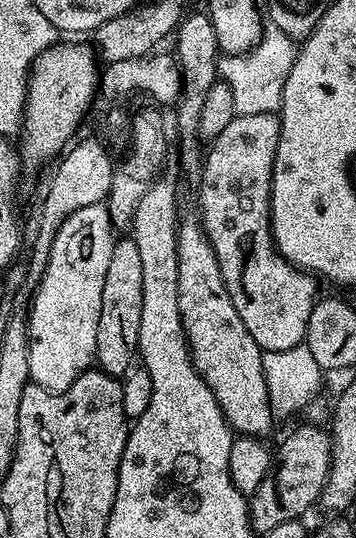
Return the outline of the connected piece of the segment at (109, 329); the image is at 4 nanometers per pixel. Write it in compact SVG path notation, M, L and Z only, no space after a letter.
M130 236L113 241L106 284L102 284L102 312L98 316L95 365L113 376L123 376L138 358L138 327L142 321L142 259Z

